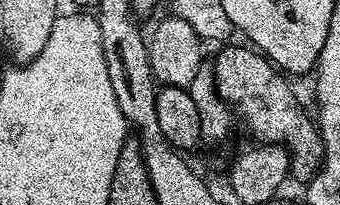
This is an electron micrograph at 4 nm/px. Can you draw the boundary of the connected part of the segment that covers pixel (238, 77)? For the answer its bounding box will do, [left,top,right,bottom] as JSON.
[214,43,324,182]

